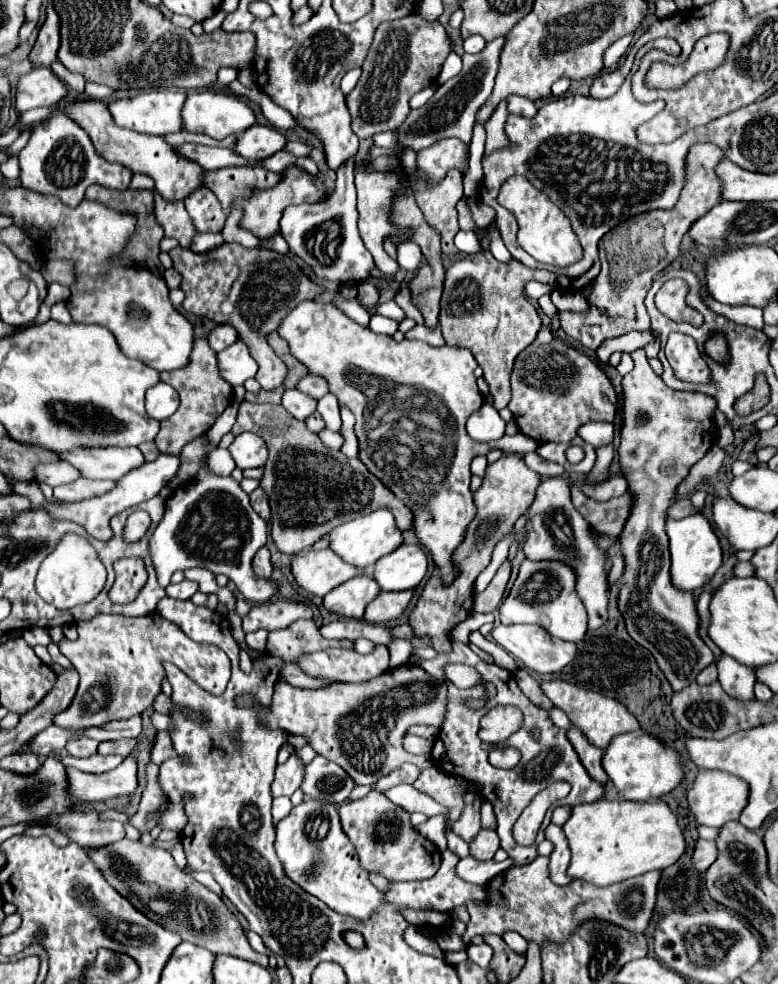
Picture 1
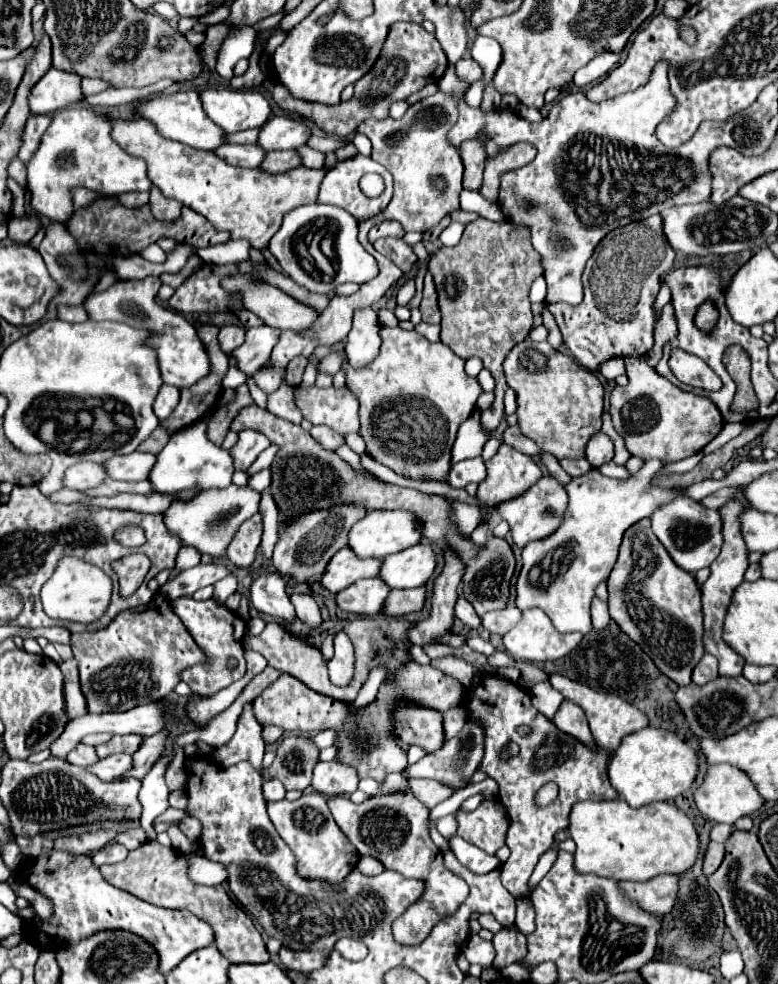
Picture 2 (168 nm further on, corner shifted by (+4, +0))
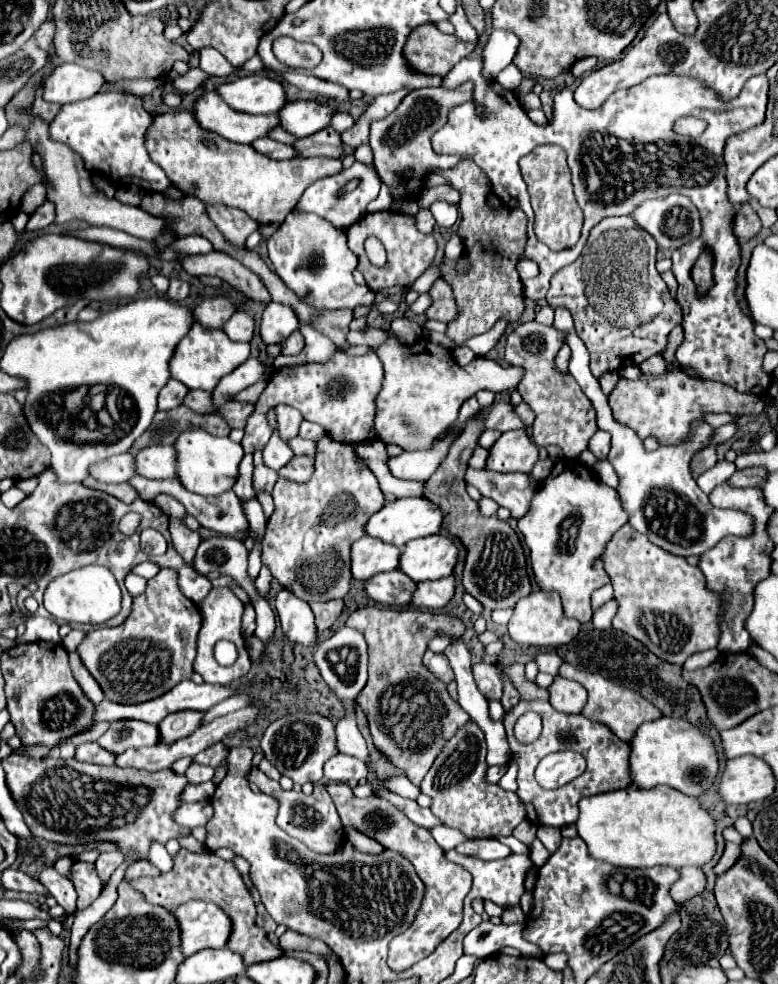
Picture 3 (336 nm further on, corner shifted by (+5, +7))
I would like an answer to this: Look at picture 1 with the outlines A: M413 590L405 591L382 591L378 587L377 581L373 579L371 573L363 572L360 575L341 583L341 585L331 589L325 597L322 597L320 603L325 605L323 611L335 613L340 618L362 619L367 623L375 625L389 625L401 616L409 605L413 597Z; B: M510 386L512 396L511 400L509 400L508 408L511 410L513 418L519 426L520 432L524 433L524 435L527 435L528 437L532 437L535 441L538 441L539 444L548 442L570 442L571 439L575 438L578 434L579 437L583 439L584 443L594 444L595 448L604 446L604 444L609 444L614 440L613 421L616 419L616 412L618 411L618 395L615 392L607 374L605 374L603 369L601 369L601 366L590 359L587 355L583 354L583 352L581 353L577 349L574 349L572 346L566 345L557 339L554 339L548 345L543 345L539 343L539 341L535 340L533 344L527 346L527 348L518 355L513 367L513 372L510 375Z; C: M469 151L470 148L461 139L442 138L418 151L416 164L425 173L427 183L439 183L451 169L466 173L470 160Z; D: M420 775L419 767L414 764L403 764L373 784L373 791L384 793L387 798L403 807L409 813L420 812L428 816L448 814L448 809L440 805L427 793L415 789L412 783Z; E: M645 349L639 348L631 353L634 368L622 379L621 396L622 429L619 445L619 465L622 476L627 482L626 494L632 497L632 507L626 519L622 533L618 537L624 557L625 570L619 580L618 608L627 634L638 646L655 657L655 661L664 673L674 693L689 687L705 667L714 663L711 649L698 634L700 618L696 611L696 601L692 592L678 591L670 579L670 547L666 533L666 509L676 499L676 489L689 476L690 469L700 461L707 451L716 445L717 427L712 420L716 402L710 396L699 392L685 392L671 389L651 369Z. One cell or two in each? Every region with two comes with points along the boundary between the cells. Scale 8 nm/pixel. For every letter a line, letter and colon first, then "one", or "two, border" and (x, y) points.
A: two, border (381, 591), (366, 605), (362, 618)
B: two, border (612, 422), (607, 420), (588, 420), (576, 430), (578, 433)
C: one
D: two, border (411, 784), (399, 783), (383, 792)
E: one

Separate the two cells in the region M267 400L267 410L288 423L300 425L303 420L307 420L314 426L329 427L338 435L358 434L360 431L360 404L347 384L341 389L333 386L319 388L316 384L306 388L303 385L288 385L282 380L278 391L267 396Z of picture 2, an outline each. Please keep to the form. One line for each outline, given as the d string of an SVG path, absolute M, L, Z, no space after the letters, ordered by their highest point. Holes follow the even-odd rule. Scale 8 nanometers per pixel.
M285 380L279 386L278 391L267 396L267 410L288 423L300 425L304 420L301 410L294 403L293 386L288 385Z
M312 384L309 388L303 385L294 385L294 403L304 420L310 421L314 426L326 426L338 435L358 434L360 431L360 404L357 397L350 391L349 386L344 384L341 389L333 386L319 388Z

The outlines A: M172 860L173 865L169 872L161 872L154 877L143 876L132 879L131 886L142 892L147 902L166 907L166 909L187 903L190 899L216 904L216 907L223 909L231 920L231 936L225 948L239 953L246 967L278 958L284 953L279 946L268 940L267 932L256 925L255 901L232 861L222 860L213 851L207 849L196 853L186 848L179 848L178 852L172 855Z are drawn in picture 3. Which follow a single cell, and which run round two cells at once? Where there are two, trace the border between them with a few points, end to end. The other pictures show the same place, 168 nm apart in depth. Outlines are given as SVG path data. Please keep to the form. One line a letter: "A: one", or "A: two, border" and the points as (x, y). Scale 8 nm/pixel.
A: one

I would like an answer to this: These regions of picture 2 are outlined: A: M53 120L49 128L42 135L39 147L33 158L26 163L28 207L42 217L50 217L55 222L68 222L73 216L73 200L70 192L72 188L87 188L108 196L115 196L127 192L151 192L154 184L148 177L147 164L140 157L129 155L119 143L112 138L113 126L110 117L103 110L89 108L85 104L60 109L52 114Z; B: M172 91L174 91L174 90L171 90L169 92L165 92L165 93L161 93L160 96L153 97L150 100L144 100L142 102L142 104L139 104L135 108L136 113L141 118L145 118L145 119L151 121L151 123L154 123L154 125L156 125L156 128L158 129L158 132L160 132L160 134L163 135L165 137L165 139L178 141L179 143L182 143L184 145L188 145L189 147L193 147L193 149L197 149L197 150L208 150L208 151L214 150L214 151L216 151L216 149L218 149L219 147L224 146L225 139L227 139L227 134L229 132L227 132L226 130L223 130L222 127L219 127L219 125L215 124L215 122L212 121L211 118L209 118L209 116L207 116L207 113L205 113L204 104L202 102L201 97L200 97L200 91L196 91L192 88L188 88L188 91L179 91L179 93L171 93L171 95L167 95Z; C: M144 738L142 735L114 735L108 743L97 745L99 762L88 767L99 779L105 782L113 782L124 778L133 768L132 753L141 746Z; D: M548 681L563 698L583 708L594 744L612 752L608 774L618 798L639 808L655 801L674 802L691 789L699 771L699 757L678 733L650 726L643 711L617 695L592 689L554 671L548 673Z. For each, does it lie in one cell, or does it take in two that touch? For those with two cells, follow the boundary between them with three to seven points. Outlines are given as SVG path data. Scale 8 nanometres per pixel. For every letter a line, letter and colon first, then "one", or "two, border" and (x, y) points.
A: one
B: one
C: two, border (131, 754), (121, 751), (100, 759)
D: two, border (649, 726), (644, 726), (627, 734), (612, 752)

